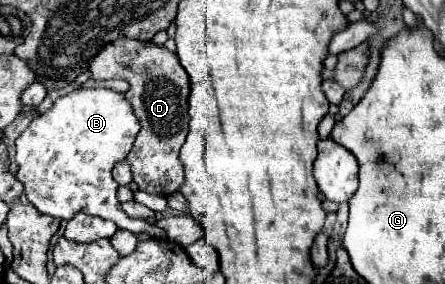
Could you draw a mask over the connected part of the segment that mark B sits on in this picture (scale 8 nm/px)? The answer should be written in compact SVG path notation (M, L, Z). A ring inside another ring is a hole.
M75 89L59 97L49 111L35 117L17 137L17 179L25 185L29 201L45 215L67 221L77 211L83 211L87 215L111 219L121 229L147 233L151 239L165 241L167 233L159 225L129 219L121 211L117 199L119 185L111 177L113 165L127 157L139 129L141 125L123 93L111 89Z

